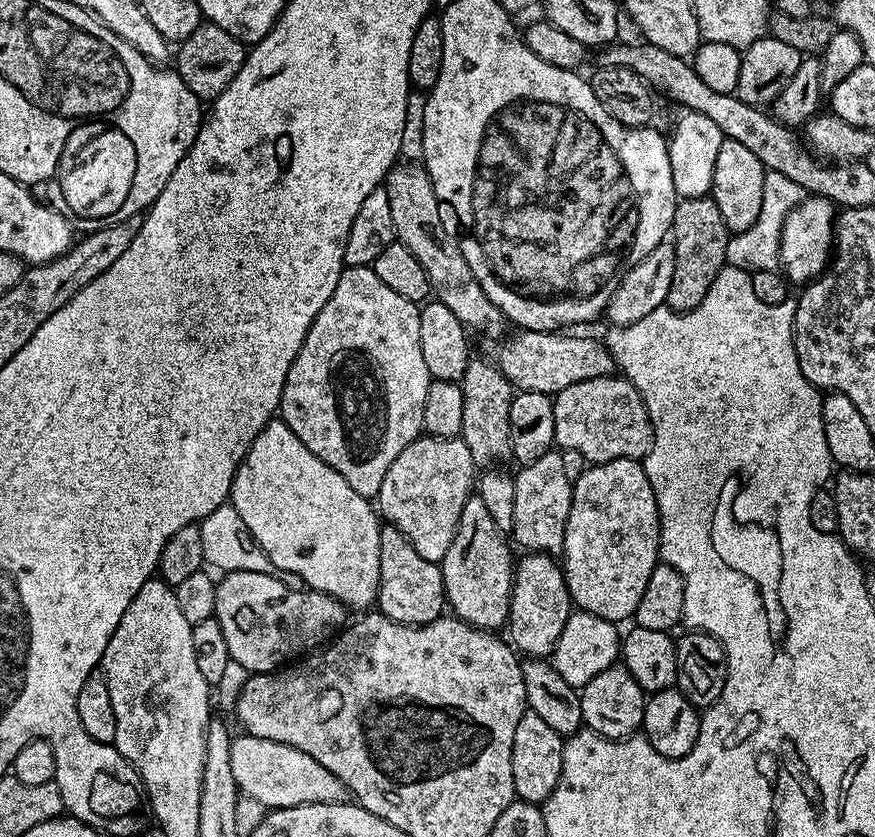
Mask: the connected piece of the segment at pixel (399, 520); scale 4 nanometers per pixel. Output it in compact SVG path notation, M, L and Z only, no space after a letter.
M421 434L417 440L410 442L410 446L406 446L406 450L402 450L402 454L398 454L398 458L394 458L394 462L390 462L390 470L386 470L386 478L382 478L382 490L378 497L379 515L402 530L402 534L406 534L414 550L418 550L426 562L439 564L442 558L446 558L450 542L454 542L462 506L466 506L469 496L473 495L477 476L478 466L474 458L470 458L470 450L466 450L464 440Z

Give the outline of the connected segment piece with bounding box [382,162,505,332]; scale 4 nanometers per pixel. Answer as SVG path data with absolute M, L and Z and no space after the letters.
M400 162L393 166L382 185L390 198L390 215L394 217L396 240L418 258L422 270L426 270L426 278L432 287L431 295L441 300L451 312L457 316L465 329L481 328L484 332L492 332L505 318L482 294L482 286L478 286L478 278L474 278L474 270L466 266L466 258L462 258L462 250L458 250L455 239L442 226L442 218L438 214L438 198L434 194L434 186L430 182L428 172L416 162Z

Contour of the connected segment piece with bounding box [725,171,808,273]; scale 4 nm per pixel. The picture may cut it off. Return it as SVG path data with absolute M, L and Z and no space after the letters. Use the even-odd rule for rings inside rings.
M765 171L762 188L762 205L756 222L748 230L731 235L727 244L725 263L729 267L747 272L775 271L779 267L781 228L785 219L808 195L805 188L777 171Z

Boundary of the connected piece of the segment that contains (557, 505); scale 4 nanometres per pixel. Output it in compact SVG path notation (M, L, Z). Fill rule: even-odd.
M550 450L542 454L534 462L523 465L514 476L514 518L510 536L513 541L524 547L528 552L546 552L549 554L560 554L564 550L564 531L566 530L566 518L570 518L570 502L572 501L572 485L574 481L566 478L566 473L562 466L560 452Z

